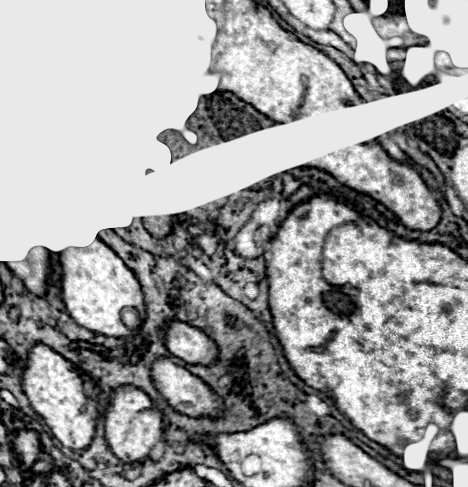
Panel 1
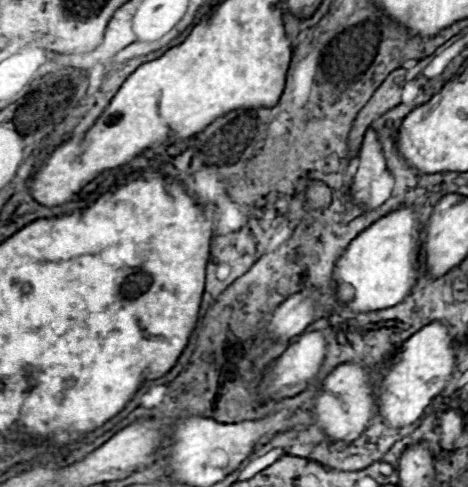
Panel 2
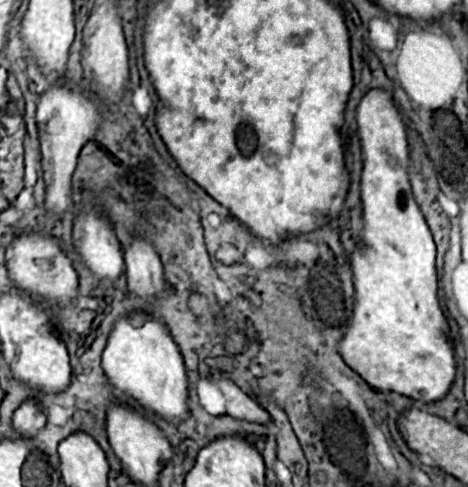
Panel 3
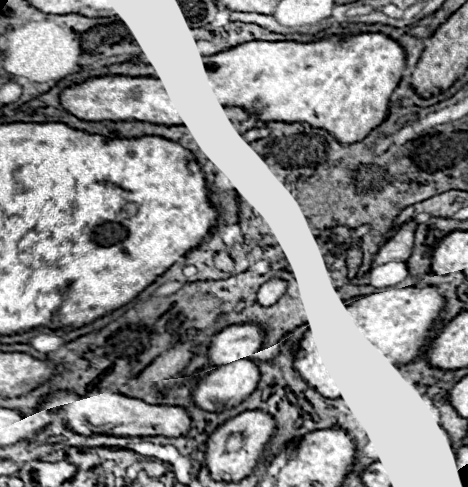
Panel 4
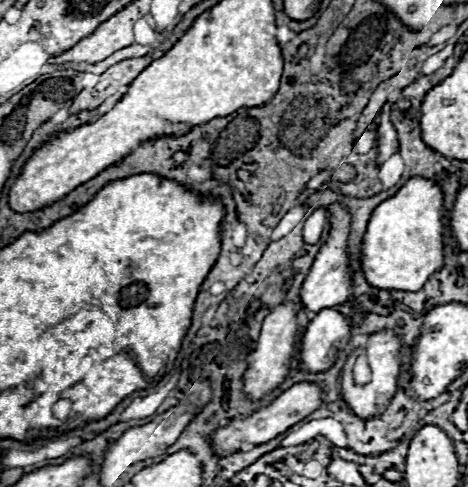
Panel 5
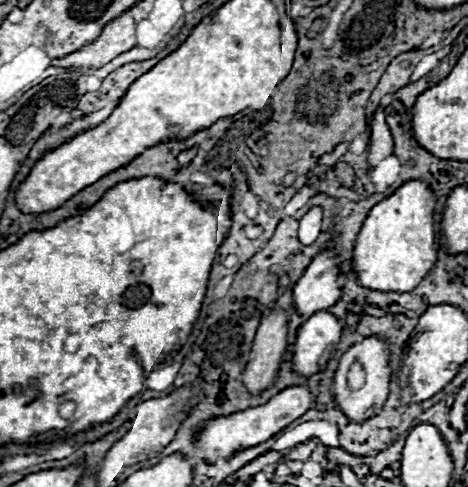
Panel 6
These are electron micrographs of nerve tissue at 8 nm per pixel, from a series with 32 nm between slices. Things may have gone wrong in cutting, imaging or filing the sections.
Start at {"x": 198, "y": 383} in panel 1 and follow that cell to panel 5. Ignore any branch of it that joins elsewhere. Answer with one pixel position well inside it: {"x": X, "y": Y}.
{"x": 324, "y": 342}

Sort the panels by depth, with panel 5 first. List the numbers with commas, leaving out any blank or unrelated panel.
5, 6, 4, 3, 2, 1

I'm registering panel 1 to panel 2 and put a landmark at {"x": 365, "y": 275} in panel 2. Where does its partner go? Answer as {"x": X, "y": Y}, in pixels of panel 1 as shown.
{"x": 108, "y": 296}

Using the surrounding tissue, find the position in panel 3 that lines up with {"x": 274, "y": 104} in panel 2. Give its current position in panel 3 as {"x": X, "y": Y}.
{"x": 336, "y": 347}

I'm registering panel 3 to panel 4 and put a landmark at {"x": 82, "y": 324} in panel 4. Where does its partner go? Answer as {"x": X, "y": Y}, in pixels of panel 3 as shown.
{"x": 161, "y": 134}

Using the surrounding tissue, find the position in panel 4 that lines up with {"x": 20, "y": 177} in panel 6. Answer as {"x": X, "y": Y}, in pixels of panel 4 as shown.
{"x": 72, "y": 77}

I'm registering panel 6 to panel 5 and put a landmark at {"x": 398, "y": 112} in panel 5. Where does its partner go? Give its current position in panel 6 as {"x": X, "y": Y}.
{"x": 394, "y": 112}

